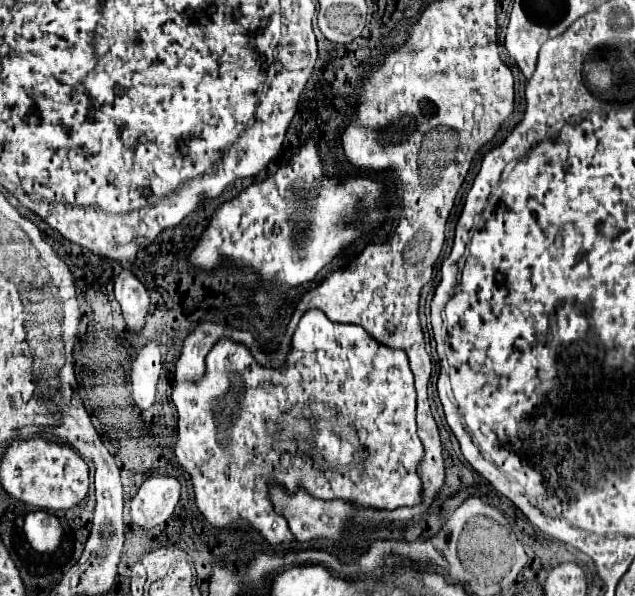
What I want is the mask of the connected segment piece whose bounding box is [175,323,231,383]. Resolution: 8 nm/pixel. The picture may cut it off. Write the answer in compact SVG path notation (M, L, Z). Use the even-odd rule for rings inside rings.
M205 323L197 327L183 343L181 357L177 361L177 371L175 371L175 381L197 381L205 375L205 357L211 351L211 347L229 335L229 327L217 325L217 323Z

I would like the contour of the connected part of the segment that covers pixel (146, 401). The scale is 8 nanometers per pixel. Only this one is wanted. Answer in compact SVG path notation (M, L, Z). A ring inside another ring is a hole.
M147 341L131 367L131 389L139 409L149 409L155 403L157 381L161 375L161 351L155 341Z

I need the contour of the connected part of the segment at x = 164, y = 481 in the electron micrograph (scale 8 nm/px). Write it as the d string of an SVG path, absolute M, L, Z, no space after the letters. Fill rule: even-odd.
M153 475L145 479L131 499L131 519L143 529L165 523L179 503L179 481L171 475Z

